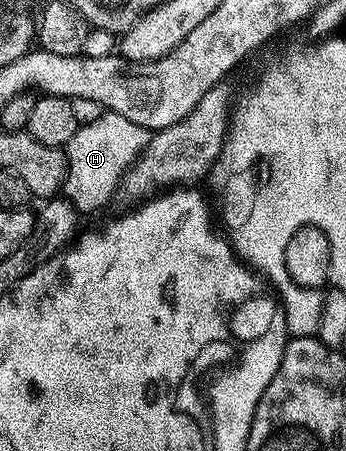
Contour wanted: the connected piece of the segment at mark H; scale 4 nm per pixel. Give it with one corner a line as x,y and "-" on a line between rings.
107,110
94,122
79,125
72,140
64,147
67,166
62,192
66,200
82,214
106,205
117,190
122,176
129,173
138,155
149,145
151,137
151,131
142,125

